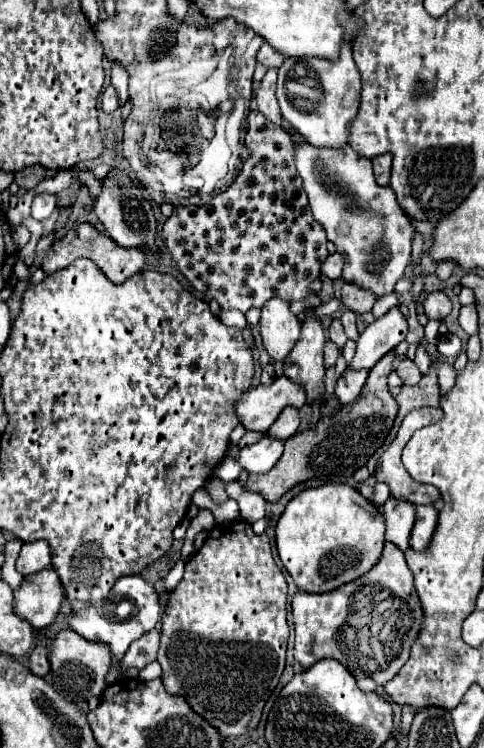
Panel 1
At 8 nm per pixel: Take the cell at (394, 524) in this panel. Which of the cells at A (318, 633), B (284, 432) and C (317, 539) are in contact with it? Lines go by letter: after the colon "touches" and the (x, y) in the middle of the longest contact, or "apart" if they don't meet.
A: touches (396, 545)
B: apart
C: touches (385, 523)

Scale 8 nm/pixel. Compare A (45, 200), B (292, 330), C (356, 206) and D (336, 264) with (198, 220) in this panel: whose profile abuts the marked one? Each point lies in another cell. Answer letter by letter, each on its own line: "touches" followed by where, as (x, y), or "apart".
A: apart
B: touches (275, 297)
C: touches (306, 193)
D: touches (322, 264)

